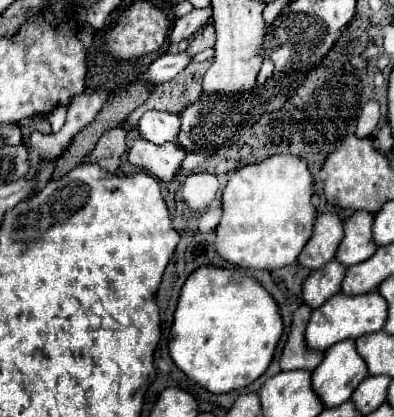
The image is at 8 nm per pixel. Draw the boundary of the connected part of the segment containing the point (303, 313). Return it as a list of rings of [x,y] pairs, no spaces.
[[[301,305],[293,315],[293,325],[291,325],[291,331],[287,337],[287,345],[285,345],[281,361],[279,361],[283,371],[289,371],[289,369],[313,371],[325,357],[323,351],[311,351],[305,343],[305,327],[309,323],[311,311],[313,309],[309,305]]]

